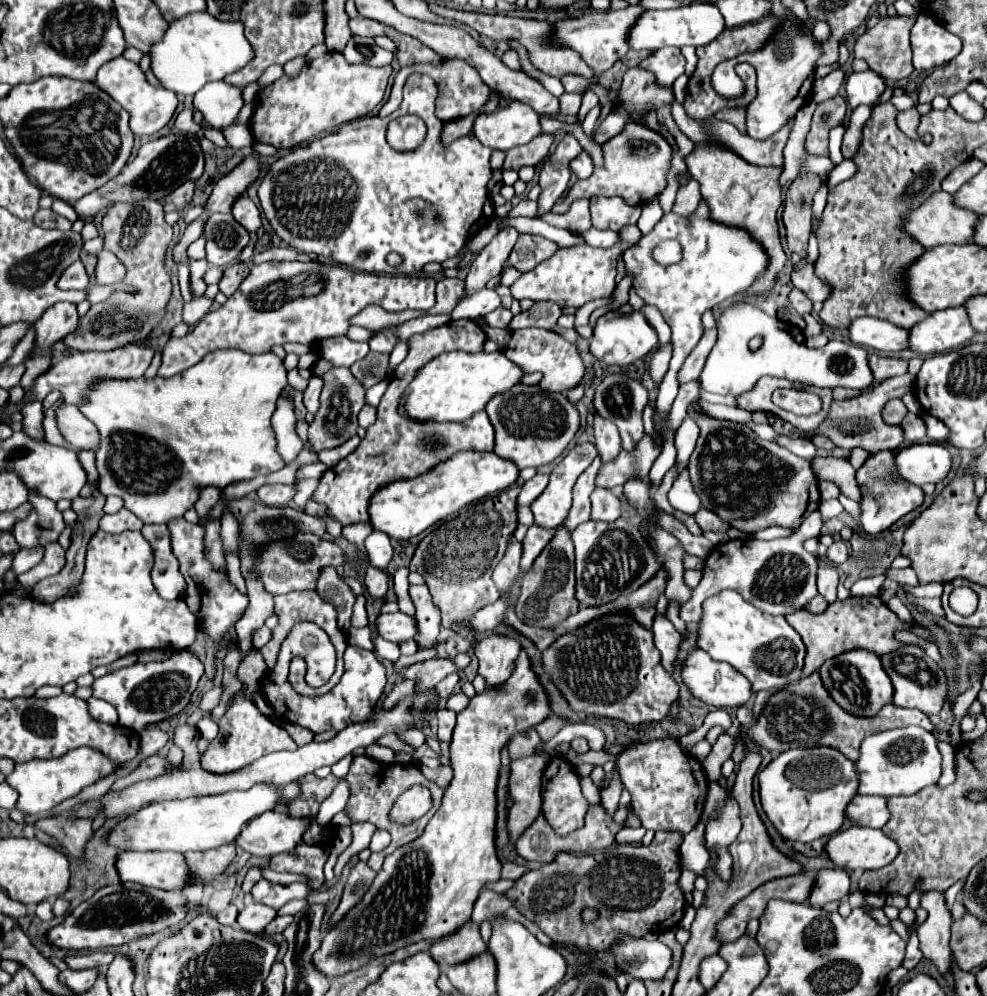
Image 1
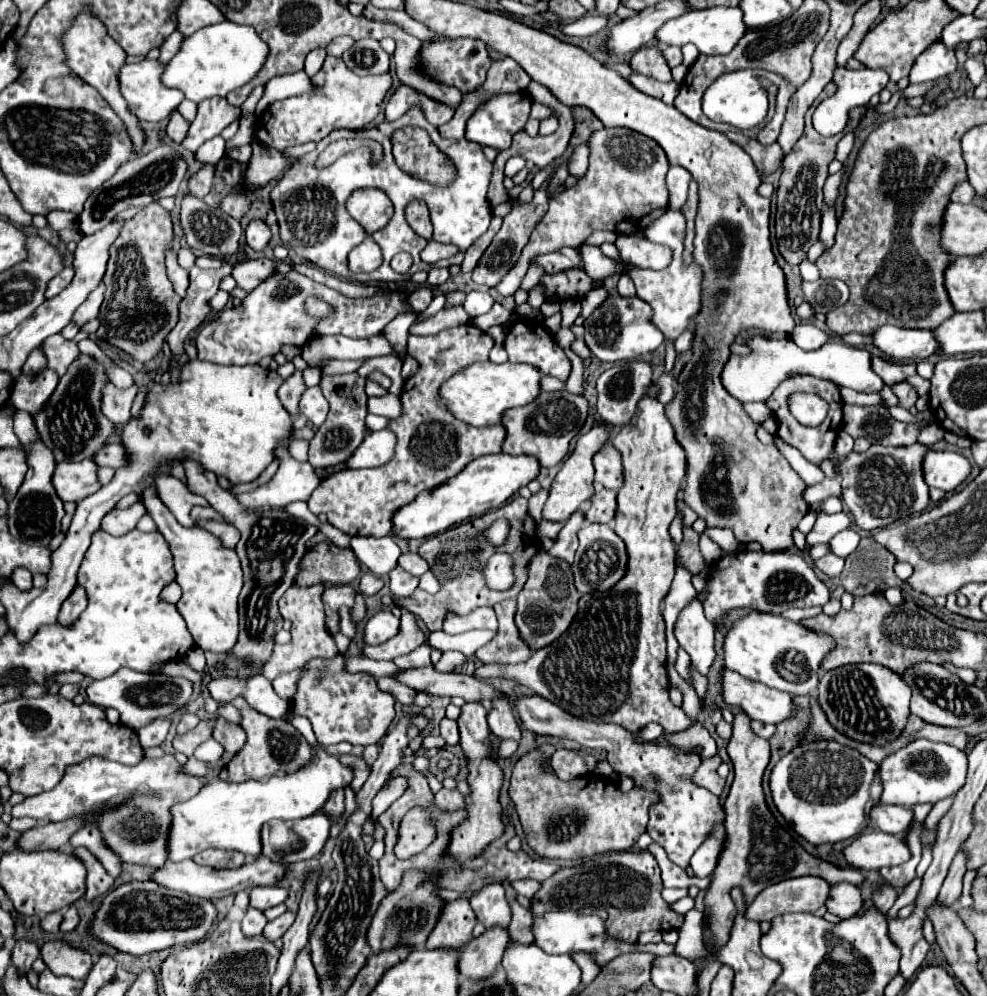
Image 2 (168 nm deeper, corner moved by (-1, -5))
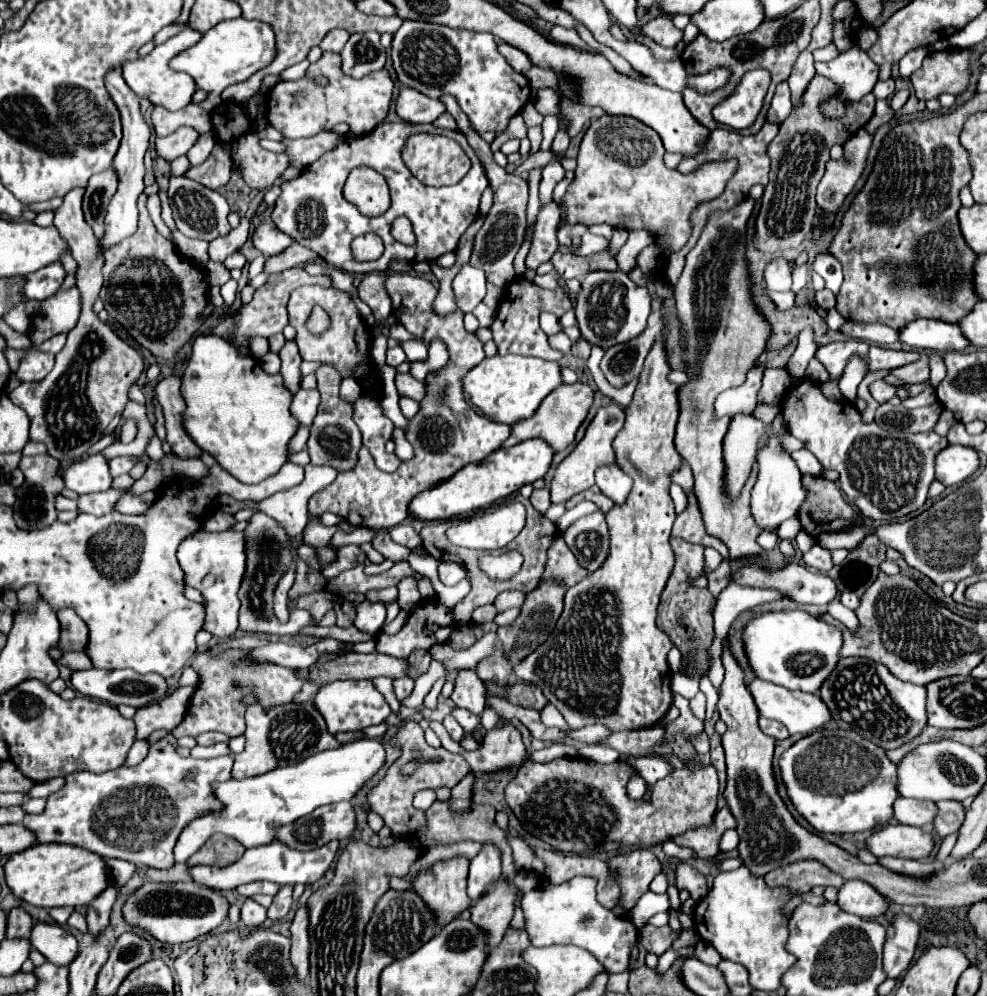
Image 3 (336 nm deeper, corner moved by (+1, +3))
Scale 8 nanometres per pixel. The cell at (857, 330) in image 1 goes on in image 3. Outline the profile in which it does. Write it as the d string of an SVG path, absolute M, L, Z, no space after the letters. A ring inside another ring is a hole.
M912 320L908 326L902 326L900 342L918 348L918 350L932 350L932 352L950 352L950 350L966 350L970 342L962 336L956 324L938 322L938 320Z

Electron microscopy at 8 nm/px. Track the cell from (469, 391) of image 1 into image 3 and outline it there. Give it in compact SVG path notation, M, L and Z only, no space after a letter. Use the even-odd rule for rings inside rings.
M496 354L492 358L484 358L462 378L462 390L464 394L468 394L470 404L476 406L478 412L486 414L490 420L508 426L520 418L530 418L540 406L540 402L560 384L560 366L556 362L512 354Z

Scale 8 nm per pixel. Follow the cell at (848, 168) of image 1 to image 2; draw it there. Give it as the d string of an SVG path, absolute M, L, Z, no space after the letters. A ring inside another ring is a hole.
M824 208L824 212L822 212L822 230L820 230L820 238L822 238L824 250L832 248L834 234L836 234L836 210Z

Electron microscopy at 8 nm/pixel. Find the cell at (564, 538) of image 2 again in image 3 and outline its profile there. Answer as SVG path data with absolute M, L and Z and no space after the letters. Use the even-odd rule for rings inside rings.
M558 534L552 540L552 546L548 548L548 564L544 578L560 578L564 586L574 586L586 576L586 570L576 562L572 550L564 542L562 534Z

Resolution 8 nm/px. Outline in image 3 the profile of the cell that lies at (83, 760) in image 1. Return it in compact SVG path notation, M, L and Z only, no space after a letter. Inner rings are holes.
M158 740L150 746L148 756L138 766L120 766L104 774L92 774L88 770L68 774L68 778L64 778L64 786L48 796L44 814L26 814L22 824L36 834L36 843L74 844L106 858L120 858L152 868L170 868L174 864L172 850L184 826L200 814L220 810L220 802L212 798L210 784L230 780L232 762L232 756L218 756L210 760L194 760L192 756L182 758L168 740Z

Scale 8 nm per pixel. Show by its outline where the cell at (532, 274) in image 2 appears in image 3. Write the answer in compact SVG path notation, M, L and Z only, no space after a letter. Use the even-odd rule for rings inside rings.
M550 202L548 206L542 208L538 214L538 224L536 232L532 238L530 252L526 256L526 268L536 270L540 264L548 262L552 254L558 250L558 240L556 240L556 226L560 222L560 210L556 202Z

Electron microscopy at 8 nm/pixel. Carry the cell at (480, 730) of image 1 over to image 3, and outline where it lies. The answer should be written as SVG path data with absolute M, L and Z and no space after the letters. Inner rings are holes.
M462 670L456 678L456 688L450 698L458 708L466 708L480 716L486 704L486 688L474 670Z

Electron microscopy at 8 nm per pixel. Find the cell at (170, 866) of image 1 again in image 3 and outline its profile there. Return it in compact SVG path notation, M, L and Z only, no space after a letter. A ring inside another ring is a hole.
M332 840L328 842L326 846L322 848L316 848L316 850L310 850L310 852L298 852L298 850L292 850L280 842L270 842L266 846L258 846L258 848L250 848L244 852L244 856L240 860L236 860L234 864L230 866L204 866L204 864L198 864L198 866L188 866L188 874L192 876L194 882L210 888L210 890L236 890L240 884L248 884L248 882L254 881L268 881L276 884L308 884L308 882L316 882L318 878L324 876L324 872L330 868L332 860L336 858L336 852L338 852L338 840Z

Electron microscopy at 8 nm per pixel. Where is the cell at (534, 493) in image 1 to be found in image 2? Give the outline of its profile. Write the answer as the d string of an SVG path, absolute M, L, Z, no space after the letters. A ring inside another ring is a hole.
M540 490L540 492L534 494L534 496L530 498L530 502L528 502L530 516L532 516L536 522L542 520L542 508L544 508L544 504L546 504L546 498L548 498L548 492L546 492L546 490Z

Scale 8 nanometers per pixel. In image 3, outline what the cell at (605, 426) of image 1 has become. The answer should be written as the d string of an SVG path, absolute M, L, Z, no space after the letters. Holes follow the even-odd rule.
M598 466L596 470L596 486L612 498L616 504L622 504L632 488L632 478L620 470L620 466Z

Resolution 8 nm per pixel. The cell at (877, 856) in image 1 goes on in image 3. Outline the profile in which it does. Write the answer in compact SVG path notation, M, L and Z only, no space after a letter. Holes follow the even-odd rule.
M886 824L866 838L866 850L874 856L902 856L902 858L924 858L932 852L932 834L904 824Z

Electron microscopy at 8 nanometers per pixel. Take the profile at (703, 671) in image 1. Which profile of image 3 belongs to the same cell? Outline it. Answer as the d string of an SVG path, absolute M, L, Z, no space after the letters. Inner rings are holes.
M758 678L748 684L748 690L750 690L750 694L752 694L752 698L754 698L756 706L758 706L760 716L782 722L788 728L790 734L796 734L796 732L808 734L808 732L812 732L816 728L826 726L832 720L830 710L824 706L824 702L820 700L818 694L808 694L808 692L800 692L800 690L788 690L784 686L776 686L772 682L758 680Z

